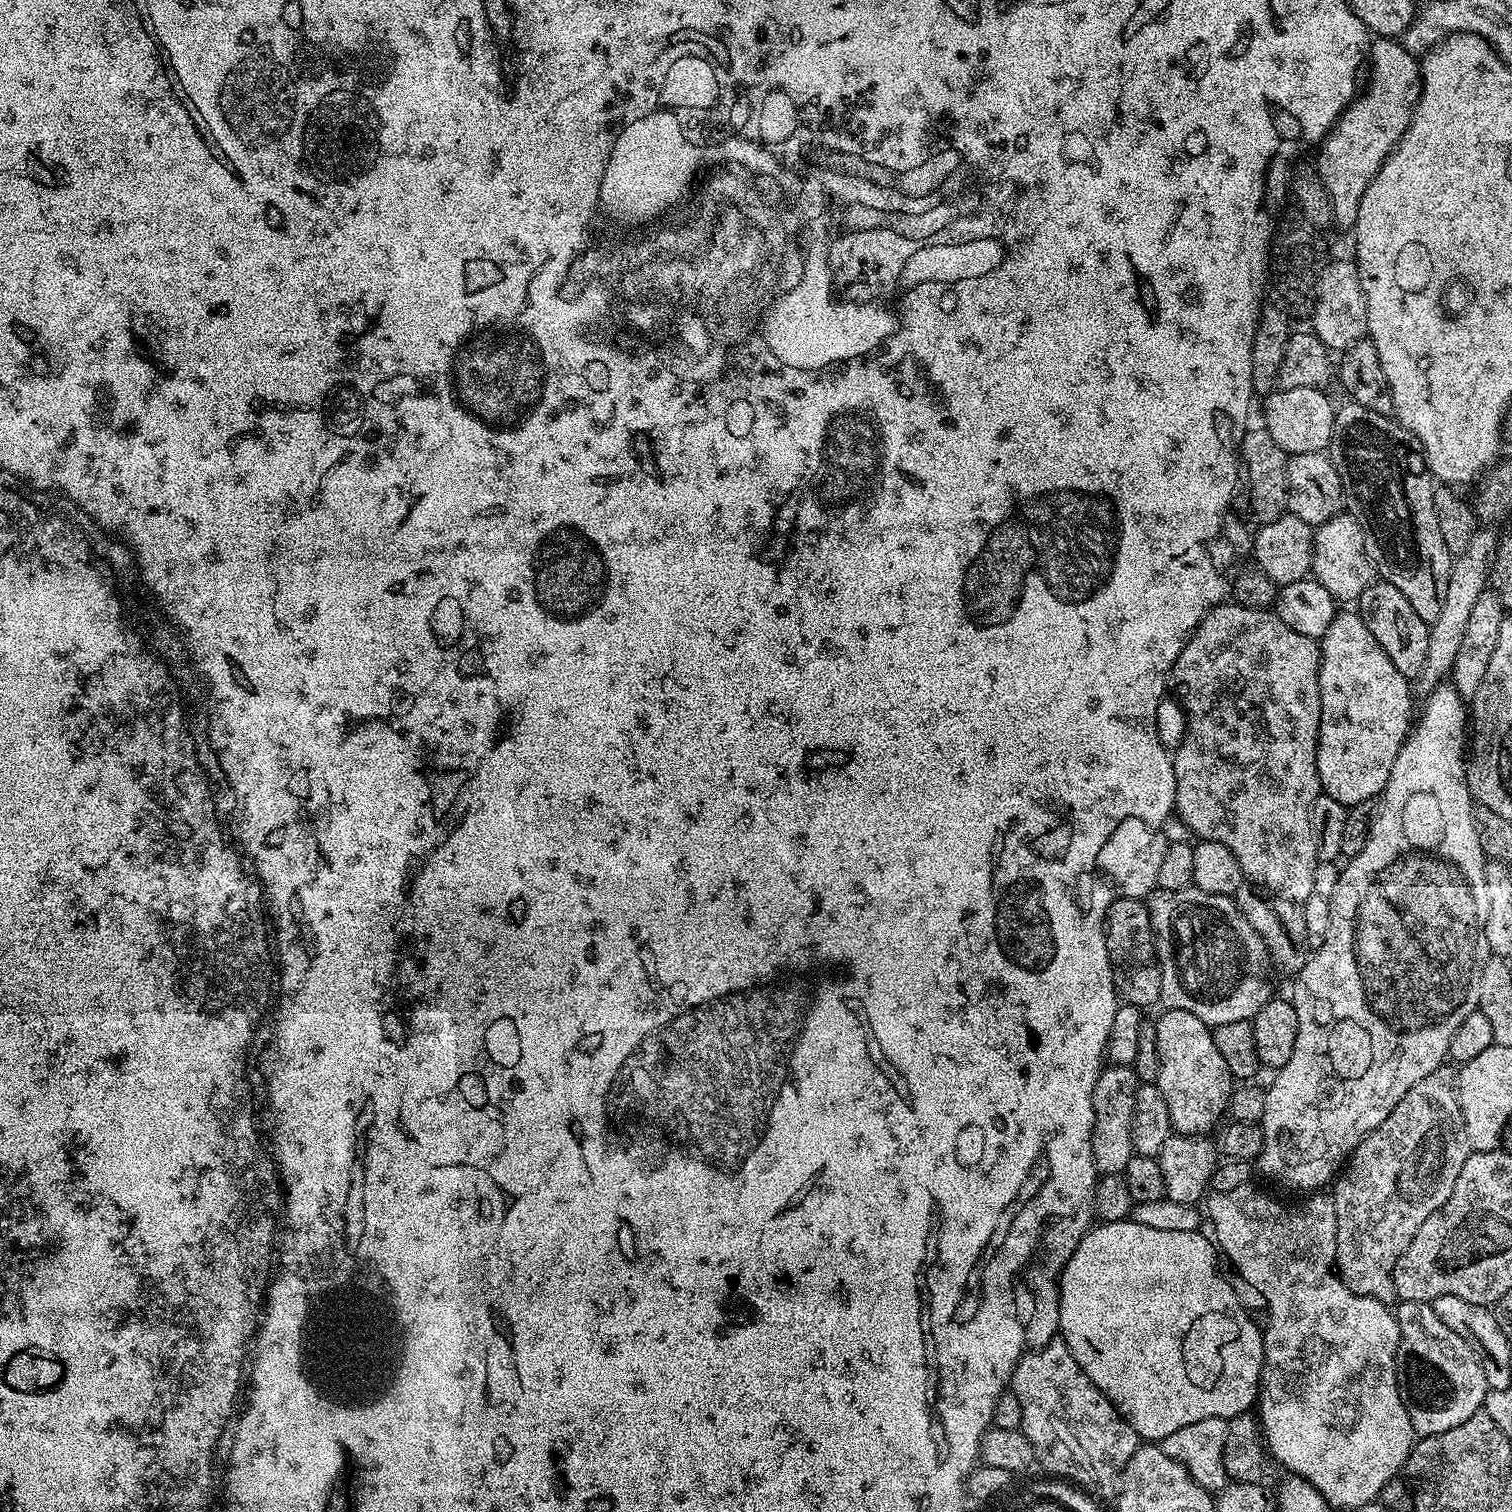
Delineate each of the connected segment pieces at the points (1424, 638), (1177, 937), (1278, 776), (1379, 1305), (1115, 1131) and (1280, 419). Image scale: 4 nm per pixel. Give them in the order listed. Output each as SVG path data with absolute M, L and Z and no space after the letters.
M1373 579L1366 590L1362 590L1358 601L1358 611L1366 622L1366 630L1374 634L1374 642L1386 650L1386 658L1394 662L1398 674L1409 678L1419 677L1422 666L1426 666L1426 648L1429 645L1429 624L1418 618L1418 613L1410 607L1410 602L1390 582Z
M1189 886L1182 890L1157 890L1147 897L1146 903L1156 943L1156 957L1162 970L1160 1004L1165 1009L1187 1010L1212 1028L1222 1026L1222 1022L1252 1021L1273 995L1268 971L1271 973L1274 965L1268 956L1266 942L1258 930L1246 922L1235 899L1222 894L1206 894Z
M1225 602L1217 608L1211 608L1202 618L1202 622L1192 632L1191 638L1182 646L1182 654L1172 667L1171 679L1174 688L1180 691L1180 700L1184 703L1184 716L1188 719L1188 733L1180 740L1176 752L1171 753L1174 766L1174 782L1176 783L1175 815L1200 840L1222 842L1226 850L1238 858L1238 866L1242 866L1245 877L1251 883L1262 888L1269 888L1284 896L1287 900L1303 902L1314 894L1314 870L1318 863L1318 841L1312 828L1312 807L1322 794L1318 766L1316 765L1316 747L1318 746L1318 730L1320 729L1320 646L1306 634L1298 634L1298 630L1290 630L1286 622L1277 618L1275 611L1262 608L1251 608L1245 604Z
M1249 1182L1242 1186L1236 1187L1234 1190L1222 1190L1221 1192L1212 1192L1207 1197L1206 1205L1208 1204L1208 1212L1206 1208L1206 1216L1212 1219L1212 1228L1216 1231L1214 1235L1215 1243L1218 1245L1219 1251L1228 1255L1228 1260L1234 1267L1240 1271L1240 1276L1261 1296L1262 1299L1268 1303L1268 1328L1263 1329L1264 1334L1264 1365L1260 1371L1260 1394L1258 1397L1258 1419L1262 1429L1263 1439L1266 1441L1267 1451L1281 1464L1282 1467L1288 1471L1293 1477L1310 1482L1310 1486L1314 1486L1314 1490L1318 1490L1318 1494L1322 1494L1322 1498L1326 1498L1326 1502L1334 1510L1340 1510L1340 1508L1364 1508L1372 1499L1379 1497L1383 1493L1384 1487L1390 1483L1390 1481L1397 1479L1401 1475L1402 1469L1408 1462L1408 1454L1412 1451L1414 1441L1417 1439L1416 1432L1412 1429L1412 1423L1410 1422L1410 1414L1406 1410L1404 1405L1404 1396L1400 1393L1400 1383L1396 1380L1396 1355L1398 1354L1398 1346L1400 1345L1400 1331L1398 1330L1398 1322L1396 1321L1395 1311L1385 1301L1375 1300L1369 1296L1359 1296L1354 1294L1354 1290L1350 1290L1344 1285L1344 1279L1340 1277L1340 1273L1336 1271L1336 1231L1338 1230L1338 1218L1336 1217L1336 1211L1334 1210L1334 1202L1331 1195L1325 1194L1308 1194L1300 1200L1297 1204L1287 1204L1284 1200L1275 1200L1268 1192L1263 1192L1260 1188L1255 1188L1255 1183Z
M1114 1064L1105 1067L1094 1086L1092 1105L1094 1106L1094 1126L1092 1127L1092 1153L1097 1173L1119 1176L1126 1162L1134 1155L1132 1151L1132 1119L1134 1118L1134 1098L1141 1086L1136 1077L1135 1067Z
M1310 386L1277 387L1263 397L1262 427L1289 456L1323 452L1327 449L1328 443L1332 441L1337 405L1332 404L1331 398L1326 393L1324 388L1311 388Z

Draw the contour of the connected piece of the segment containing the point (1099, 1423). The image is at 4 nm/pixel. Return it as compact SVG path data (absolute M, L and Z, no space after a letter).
M1054 1338L1041 1348L1025 1352L1024 1357L1016 1363L1010 1390L1018 1398L1018 1406L1022 1406L1019 1431L1030 1442L1035 1463L1041 1464L1048 1471L1045 1473L1063 1478L1093 1494L1117 1491L1120 1474L1126 1462L1130 1462L1130 1458L1140 1447L1141 1438L1134 1426L1130 1426L1130 1422L1126 1422L1126 1418L1118 1414L1106 1394L1102 1394L1102 1390L1098 1390L1098 1386L1094 1386L1094 1382L1086 1378L1082 1366L1074 1362L1074 1354L1070 1354L1063 1339Z

